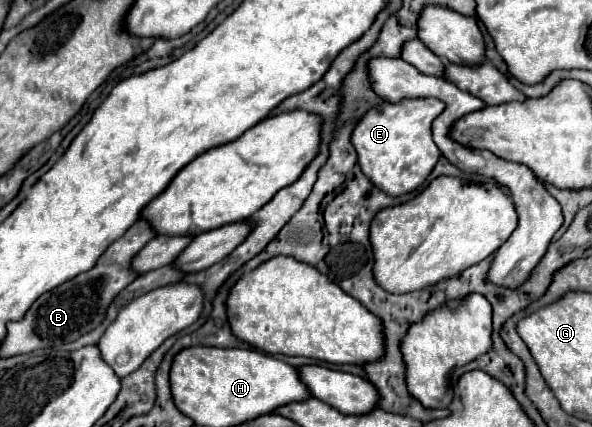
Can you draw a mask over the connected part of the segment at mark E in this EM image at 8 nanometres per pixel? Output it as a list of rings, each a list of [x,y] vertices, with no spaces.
[[[408,98],[396,104],[384,102],[380,108],[368,110],[352,130],[352,146],[358,152],[362,172],[386,194],[400,196],[416,190],[440,158],[440,150],[432,140],[430,124],[444,110],[444,102],[436,98]]]

